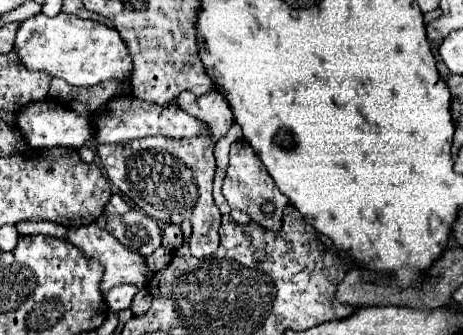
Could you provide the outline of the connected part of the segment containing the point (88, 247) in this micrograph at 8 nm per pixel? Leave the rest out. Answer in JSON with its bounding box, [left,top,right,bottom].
[67,224,153,294]

